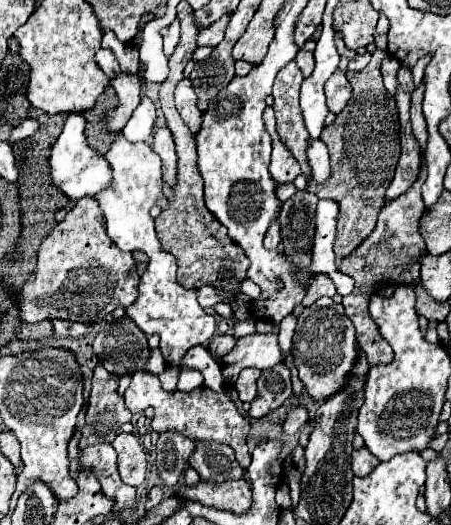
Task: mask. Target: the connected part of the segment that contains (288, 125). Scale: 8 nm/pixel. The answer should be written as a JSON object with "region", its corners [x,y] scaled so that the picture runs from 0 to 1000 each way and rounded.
{"region":[[[641,118],[632,130],[614,137],[605,160],[605,210],[614,225],[614,251],[627,274],[645,286],[654,305],[667,312],[672,335],[690,339],[690,316],[681,305],[685,255],[672,232],[672,217],[663,210],[663,168],[672,156],[672,141],[654,118]]]}

